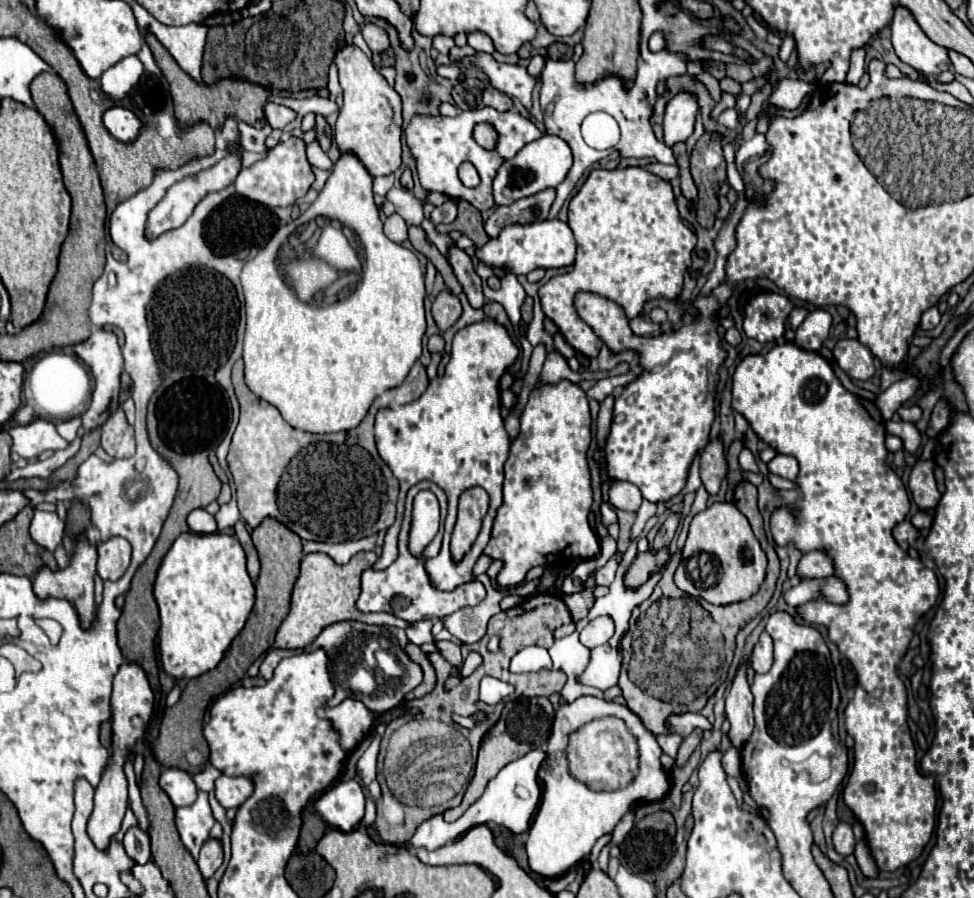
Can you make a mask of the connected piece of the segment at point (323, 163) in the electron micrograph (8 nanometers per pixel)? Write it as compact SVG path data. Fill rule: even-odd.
M314 139L314 141L308 145L308 161L310 161L312 167L318 167L318 169L332 169L332 161L330 161L328 155L320 149L318 139Z

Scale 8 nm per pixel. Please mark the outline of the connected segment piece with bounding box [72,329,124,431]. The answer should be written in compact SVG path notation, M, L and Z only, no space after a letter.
M94 329L92 335L74 345L72 347L74 353L92 369L94 375L94 393L92 393L92 403L90 407L82 413L82 427L86 431L92 431L100 425L104 425L104 421L118 409L118 393L120 393L120 373L124 367L124 359L122 359L122 351L118 347L118 337L112 331L106 329Z

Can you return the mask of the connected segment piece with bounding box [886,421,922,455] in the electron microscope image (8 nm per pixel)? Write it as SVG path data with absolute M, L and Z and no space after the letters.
M888 421L886 423L886 431L896 435L896 437L900 437L902 443L904 443L904 451L908 451L910 455L914 455L920 449L922 435L920 435L920 431L916 429L914 423L906 423L906 421L894 423L894 421Z

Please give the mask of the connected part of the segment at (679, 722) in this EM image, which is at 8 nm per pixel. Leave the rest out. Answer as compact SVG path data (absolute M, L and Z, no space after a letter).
M676 713L676 715L670 715L666 719L666 729L668 733L676 733L676 735L682 735L682 737L688 737L696 727L700 729L712 729L712 725L706 721L706 717L702 717L700 713Z

